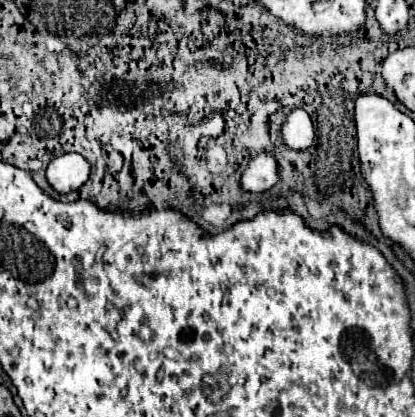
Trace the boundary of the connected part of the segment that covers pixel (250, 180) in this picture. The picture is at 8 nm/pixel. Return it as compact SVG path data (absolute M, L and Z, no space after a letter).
M269 153L253 157L241 177L241 183L247 191L267 191L277 183L277 161Z

